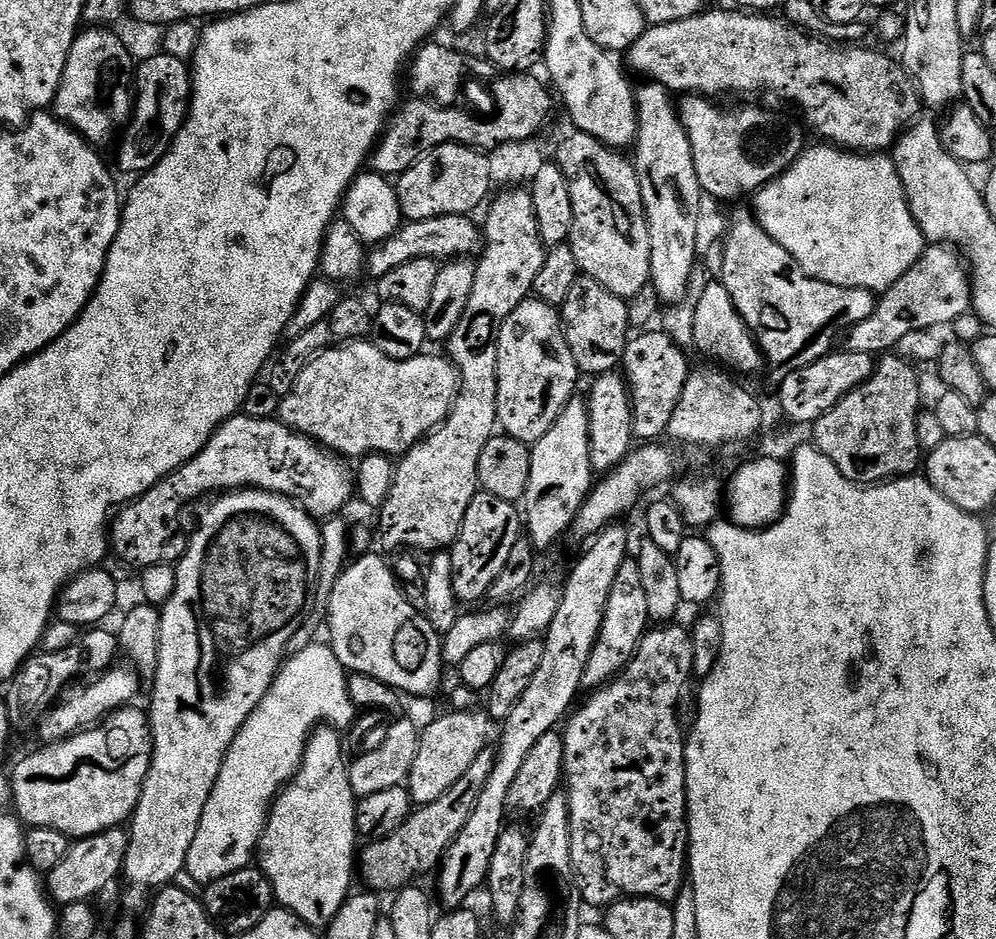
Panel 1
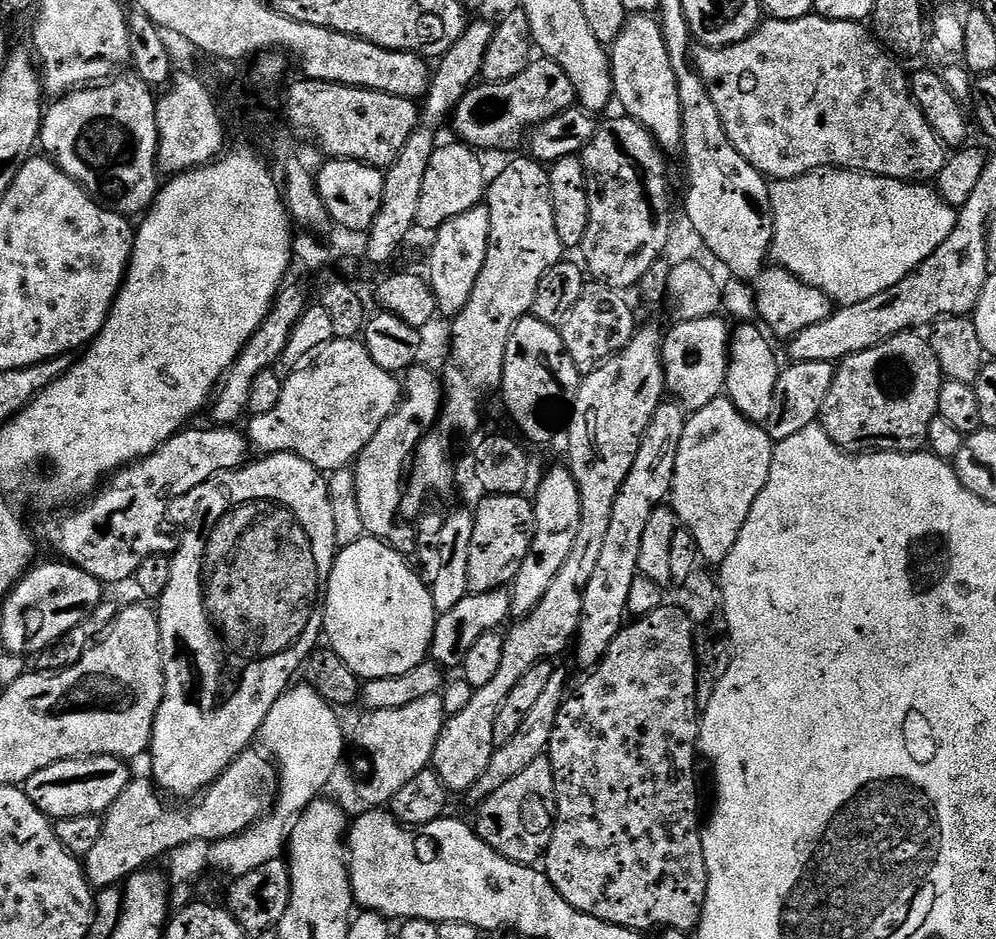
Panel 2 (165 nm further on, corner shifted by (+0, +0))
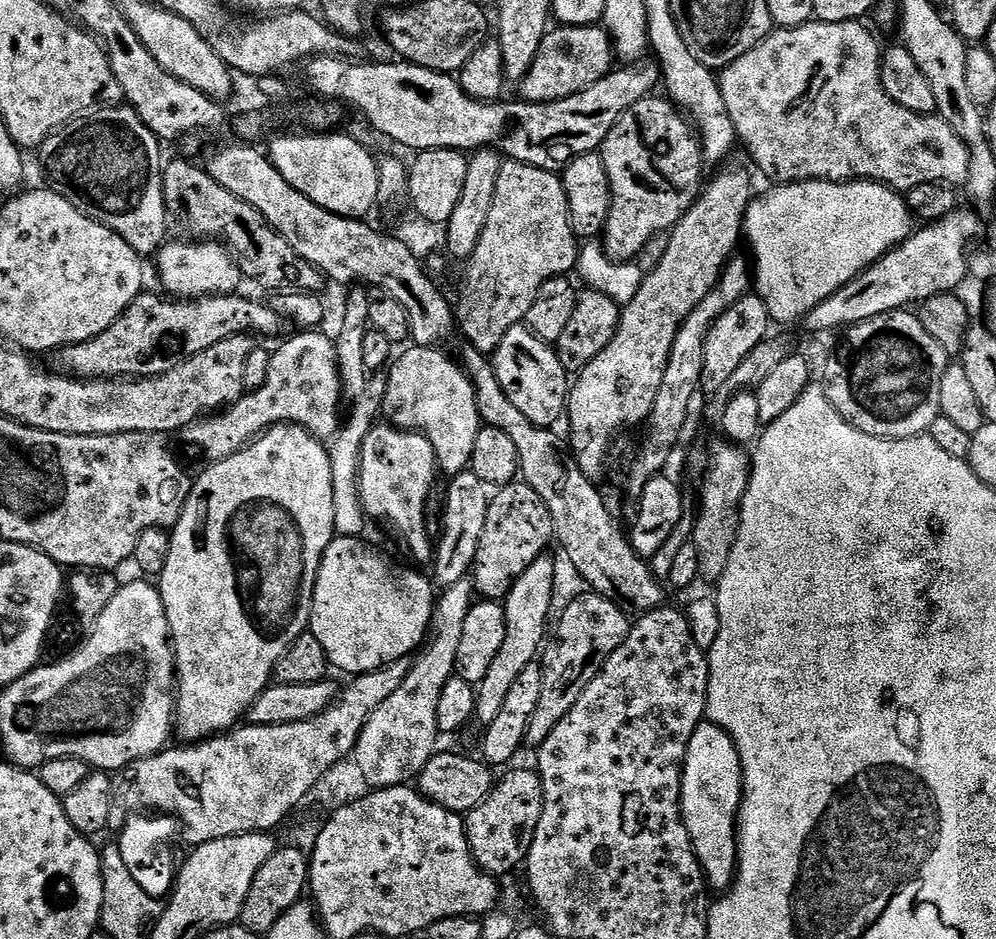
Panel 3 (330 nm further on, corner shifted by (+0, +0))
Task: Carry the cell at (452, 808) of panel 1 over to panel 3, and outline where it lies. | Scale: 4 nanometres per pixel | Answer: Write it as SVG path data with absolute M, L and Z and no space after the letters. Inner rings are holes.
M584 590L581 596L574 597L561 610L560 621L557 622L556 629L554 629L555 624L551 629L538 660L540 667L544 670L542 695L538 698L538 710L534 710L534 718L530 718L527 739L529 745L539 746L542 742L546 742L546 738L550 738L554 726L558 726L558 722L562 722L562 718L566 718L566 714L570 714L574 702L578 702L578 698L582 698L582 690L586 690L586 686L590 686L590 682L602 670L606 658L610 658L610 654L614 654L614 650L618 650L618 646L622 646L622 642L626 642L629 627L630 616L625 609L615 604L610 598L591 590Z

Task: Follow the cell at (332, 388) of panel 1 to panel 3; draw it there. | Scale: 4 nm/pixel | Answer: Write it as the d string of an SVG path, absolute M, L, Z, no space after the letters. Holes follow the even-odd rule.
M300 330L292 336L280 349L273 351L270 356L269 374L267 382L256 391L245 391L244 396L236 404L230 405L228 408L223 409L219 414L213 414L203 420L197 420L196 423L190 425L189 428L184 429L182 439L188 444L197 444L206 455L209 456L209 461L215 462L224 460L227 456L232 456L236 452L240 452L243 448L248 447L257 436L264 435L270 428L275 428L278 424L299 424L301 428L308 431L309 434L315 436L321 442L328 442L335 437L336 433L340 431L342 423L342 414L340 416L340 400L342 401L342 389L340 386L340 367L336 361L336 346L333 337L330 335L323 336L323 331L320 330Z

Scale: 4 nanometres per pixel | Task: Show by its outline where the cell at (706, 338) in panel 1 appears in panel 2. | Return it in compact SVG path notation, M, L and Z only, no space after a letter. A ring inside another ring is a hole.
M752 322L741 323L737 325L731 333L725 393L728 399L734 402L735 408L739 410L742 415L747 417L748 420L762 424L770 414L771 399L773 397L774 386L777 384L777 378L780 373L780 365L778 366L776 354L767 340L769 337L762 328L760 330L754 325L755 323Z

